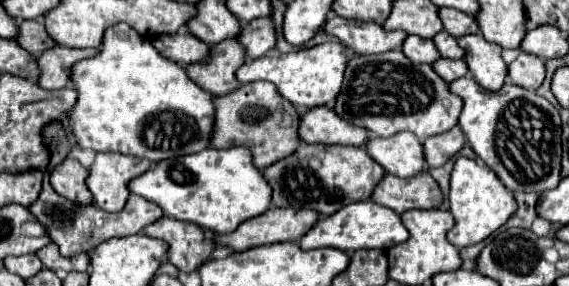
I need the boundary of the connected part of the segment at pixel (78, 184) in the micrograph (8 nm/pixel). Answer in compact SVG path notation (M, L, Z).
M69 157L63 163L55 165L53 171L49 173L51 187L59 195L75 203L91 203L91 193L87 191L85 177L87 177L87 169L77 159L69 159Z

